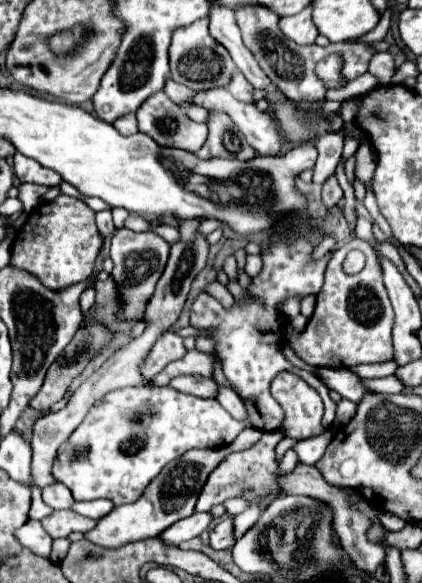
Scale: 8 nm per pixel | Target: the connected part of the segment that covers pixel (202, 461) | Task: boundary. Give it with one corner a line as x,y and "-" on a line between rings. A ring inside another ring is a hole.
245,429
239,433
239,437
225,447
219,449
191,449
189,453
185,453
181,459
171,461
167,467
163,467
163,471
147,485
143,497
131,505
119,505
115,507
109,515
101,517
95,525
95,529
85,533
85,539
107,547
107,549
115,549
115,547
125,547
127,543
137,543
149,537
159,537
163,533
163,529
167,529
169,525
173,525
179,519
189,517
195,511
195,501
199,497
199,491
205,483
205,479
209,477
209,473
221,463
221,459
233,451
243,451
249,449
251,445
255,445
261,439
261,431
259,429

